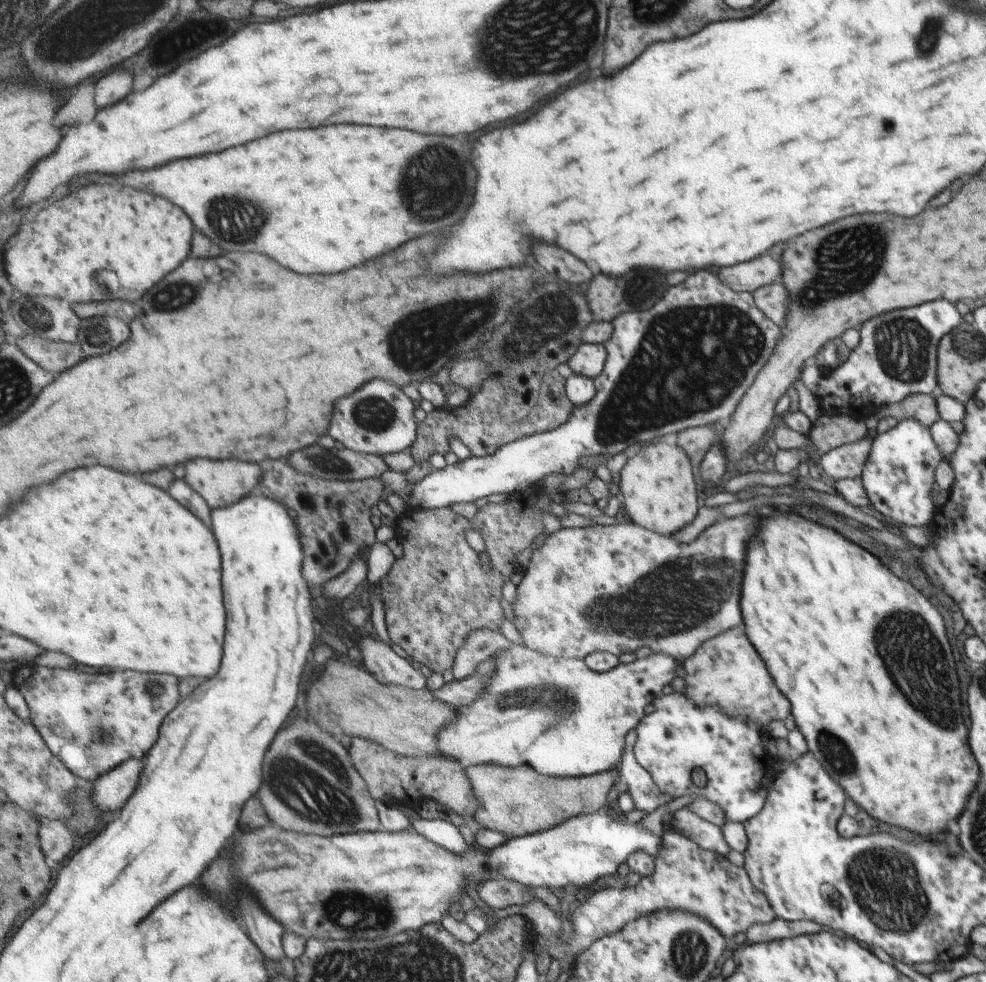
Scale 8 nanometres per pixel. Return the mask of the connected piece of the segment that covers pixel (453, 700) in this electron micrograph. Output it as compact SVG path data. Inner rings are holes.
M472 676L462 680L453 679L451 682L444 683L441 688L430 692L437 699L457 709L472 702L481 693L484 683L487 683L486 677Z

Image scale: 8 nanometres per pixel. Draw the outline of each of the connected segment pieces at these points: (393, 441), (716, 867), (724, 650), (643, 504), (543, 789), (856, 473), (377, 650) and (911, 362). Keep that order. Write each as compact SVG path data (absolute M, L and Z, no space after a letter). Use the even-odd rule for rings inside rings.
M380 379L370 380L360 392L356 392L356 396L340 400L329 434L349 449L382 457L408 450L416 440L416 428L419 426L414 418L414 402L400 388Z
M671 832L663 835L664 852L655 858L655 871L647 877L642 877L635 887L609 888L602 890L574 909L569 918L572 922L573 936L567 941L573 956L586 951L592 943L604 937L614 935L624 930L636 919L658 914L660 911L688 911L707 918L725 937L733 937L738 932L746 932L758 923L772 922L772 914L777 913L771 907L768 897L751 880L747 869L734 865L726 855L704 850L700 845L690 842L682 835Z
M743 625L732 627L711 639L707 639L694 655L682 661L682 666L686 672L686 677L683 678L685 682L684 695L701 709L712 707L722 710L728 717L754 721L760 724L761 730L767 729L772 720L792 720L792 701L789 701L780 692L774 678L768 672L766 662L748 640Z
M676 436L660 438L654 444L636 447L636 453L621 469L620 497L630 520L649 531L670 537L688 526L698 514L696 482L691 460L676 444Z
M492 765L465 767L465 775L471 784L472 794L477 797L479 807L473 818L486 830L500 832L504 836L531 835L562 824L578 815L589 815L606 806L606 796L616 780L616 771L601 772L581 777L549 778L536 774L528 767L492 768Z
M863 437L855 443L839 446L821 456L824 472L838 479L860 479L873 439Z
M372 636L359 638L362 666L385 685L400 685L419 691L426 689L426 678L415 663L398 656L391 645Z
M946 300L926 302L916 308L888 312L860 326L860 341L848 359L836 368L826 368L815 397L823 414L848 415L864 420L879 407L902 402L908 395L938 392L937 348L943 336L960 324L962 316Z

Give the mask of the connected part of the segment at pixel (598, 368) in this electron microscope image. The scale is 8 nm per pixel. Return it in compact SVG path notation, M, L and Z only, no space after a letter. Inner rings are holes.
M582 343L578 351L567 362L574 375L580 375L594 380L603 374L606 366L607 349L603 343Z

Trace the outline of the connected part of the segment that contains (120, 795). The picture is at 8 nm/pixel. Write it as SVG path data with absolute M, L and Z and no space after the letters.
M130 760L124 768L115 768L92 781L95 807L101 812L106 812L106 806L112 808L112 812L120 812L138 790L144 766L144 760Z

